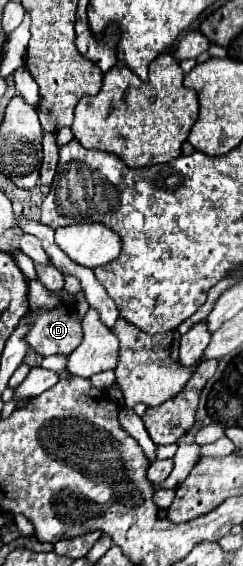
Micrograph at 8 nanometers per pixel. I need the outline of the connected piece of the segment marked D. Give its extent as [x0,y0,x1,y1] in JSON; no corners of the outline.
[26,310,82,356]

